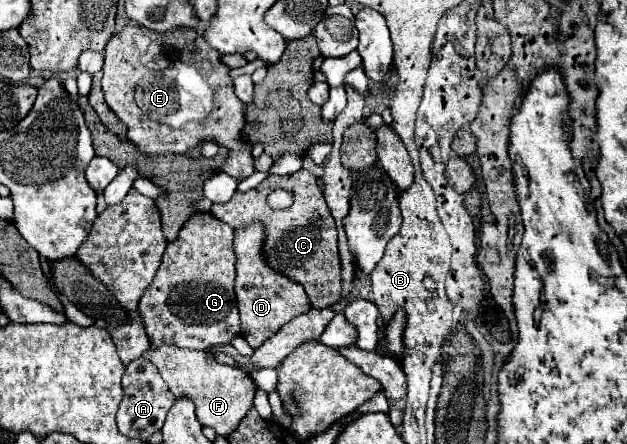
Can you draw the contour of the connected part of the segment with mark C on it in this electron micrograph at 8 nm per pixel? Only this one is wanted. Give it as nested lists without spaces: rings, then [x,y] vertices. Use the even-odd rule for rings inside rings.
[[[301,169],[293,175],[269,175],[255,189],[245,193],[235,193],[225,205],[213,205],[209,211],[219,221],[233,225],[233,229],[243,229],[251,223],[261,223],[265,231],[263,257],[271,269],[285,275],[287,279],[303,285],[309,295],[311,307],[325,309],[339,301],[341,279],[339,279],[339,251],[337,251],[337,229],[317,185],[317,179]],[[273,189],[285,189],[293,193],[293,205],[283,211],[275,211],[267,205],[267,195]]]

